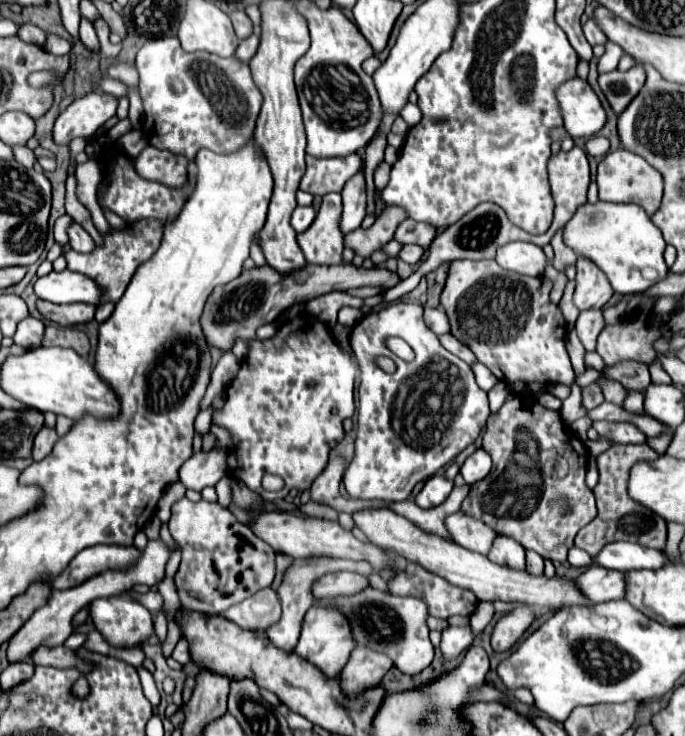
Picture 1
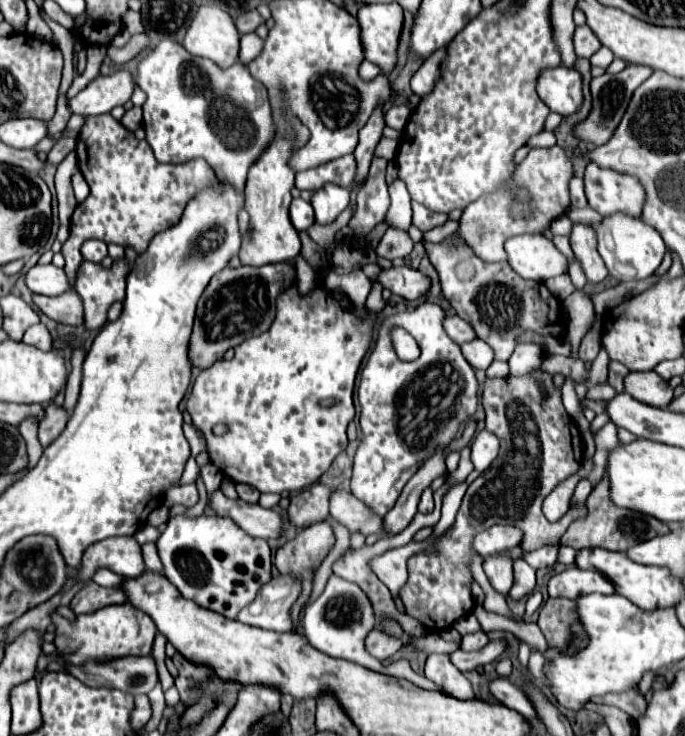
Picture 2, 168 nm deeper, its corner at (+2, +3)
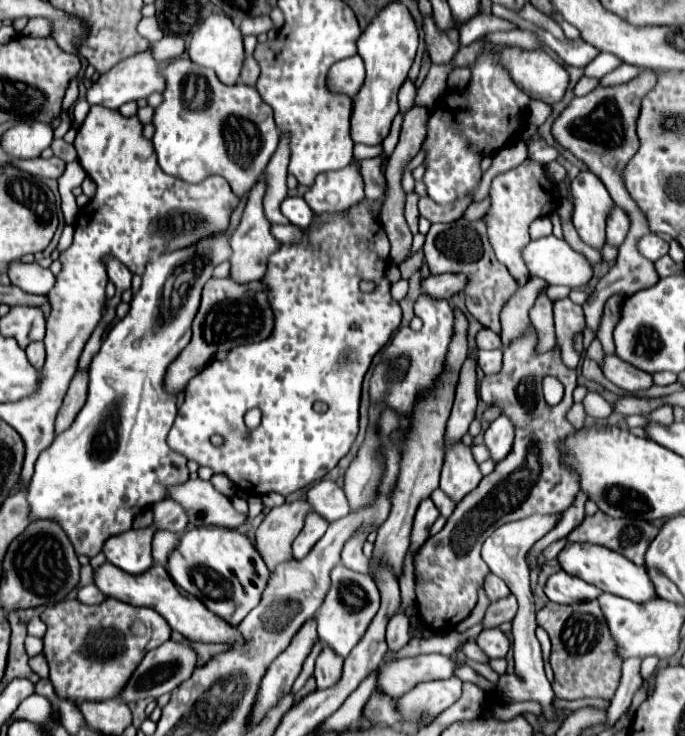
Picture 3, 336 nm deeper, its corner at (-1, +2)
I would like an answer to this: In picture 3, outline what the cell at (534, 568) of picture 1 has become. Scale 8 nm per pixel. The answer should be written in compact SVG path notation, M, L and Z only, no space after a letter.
M508 596L504 600L498 600L498 602L492 602L486 610L486 616L482 620L482 626L484 628L496 628L500 626L502 622L512 622L514 616L516 616L516 598L514 596Z

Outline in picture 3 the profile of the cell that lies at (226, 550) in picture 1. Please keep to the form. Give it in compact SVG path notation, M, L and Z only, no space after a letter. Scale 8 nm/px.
M218 526L186 530L176 552L172 552L168 560L168 572L172 580L176 580L176 586L198 598L210 612L230 626L238 626L246 614L260 604L260 596L270 578L270 572L254 544L238 530Z

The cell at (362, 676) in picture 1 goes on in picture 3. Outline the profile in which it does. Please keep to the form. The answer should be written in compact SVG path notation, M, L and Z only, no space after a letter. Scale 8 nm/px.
M396 614L390 618L386 628L386 642L390 650L400 650L412 638L410 634L410 618L406 614Z

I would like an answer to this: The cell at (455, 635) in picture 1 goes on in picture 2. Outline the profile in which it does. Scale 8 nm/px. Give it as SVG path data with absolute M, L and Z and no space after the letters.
M431 653L425 663L425 677L445 687L445 693L457 699L473 699L471 683L465 675L451 663L447 653Z

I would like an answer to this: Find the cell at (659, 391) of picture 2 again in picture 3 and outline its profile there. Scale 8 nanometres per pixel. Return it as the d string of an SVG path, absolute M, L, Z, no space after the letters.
M604 354L602 374L622 390L644 390L652 386L652 376L648 372L634 368L632 364L620 360L616 354Z

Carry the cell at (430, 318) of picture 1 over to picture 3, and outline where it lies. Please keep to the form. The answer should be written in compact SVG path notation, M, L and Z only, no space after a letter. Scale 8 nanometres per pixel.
M482 328L476 336L476 346L480 350L496 350L496 348L502 348L502 338L496 332Z

